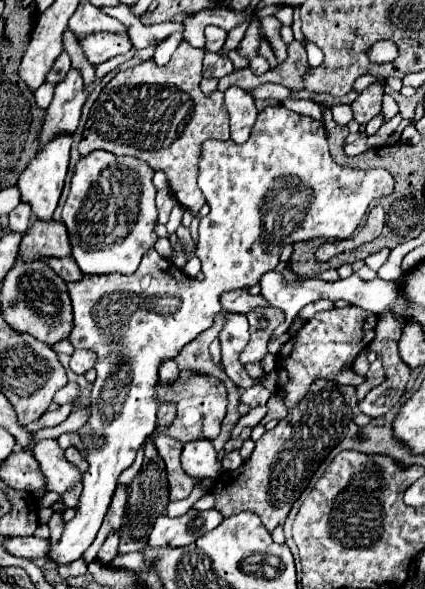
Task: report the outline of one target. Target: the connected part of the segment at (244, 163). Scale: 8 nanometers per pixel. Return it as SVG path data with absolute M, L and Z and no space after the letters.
M285 106L265 108L251 130L245 144L235 146L233 142L207 142L199 160L199 188L203 190L211 212L201 218L197 258L203 264L203 280L185 276L173 262L161 258L157 250L145 252L139 268L131 274L103 274L83 276L81 282L67 284L73 302L75 328L71 332L71 344L75 348L87 348L97 354L95 372L97 380L91 394L91 418L87 422L97 434L105 436L105 446L99 450L87 450L89 470L83 474L83 494L77 514L65 524L61 540L49 548L47 558L55 564L71 564L91 546L101 528L103 516L109 508L111 496L117 488L119 474L129 468L135 460L137 450L153 434L157 426L157 400L155 384L159 382L157 370L165 360L175 358L185 344L195 340L203 330L213 326L215 316L221 310L219 298L223 292L251 288L259 284L261 276L279 264L283 244L313 240L313 238L335 238L345 240L357 230L359 222L367 214L373 200L379 200L393 192L393 176L387 170L353 170L333 162L325 130L319 122L309 116L295 114Z

